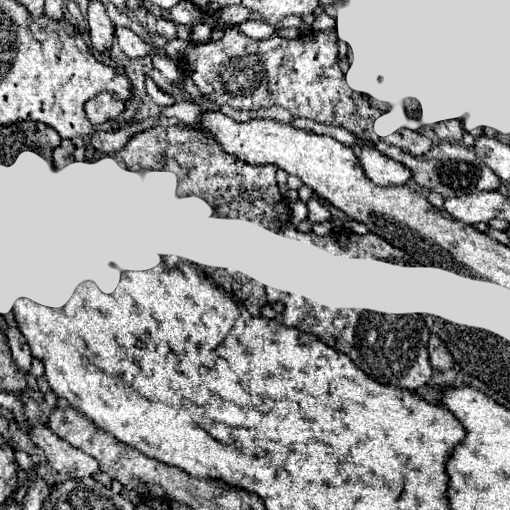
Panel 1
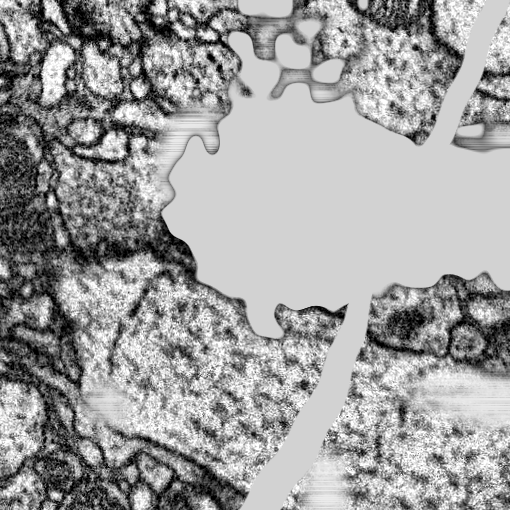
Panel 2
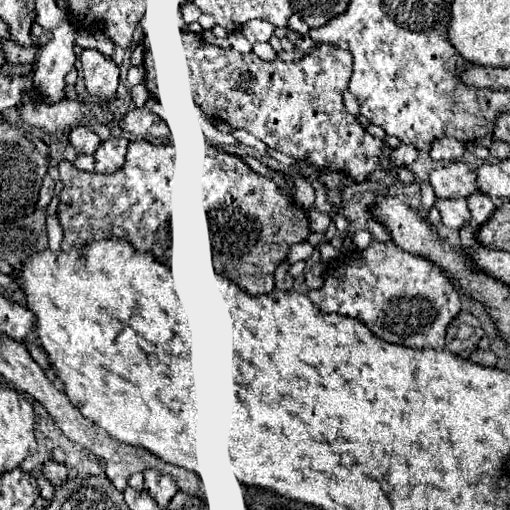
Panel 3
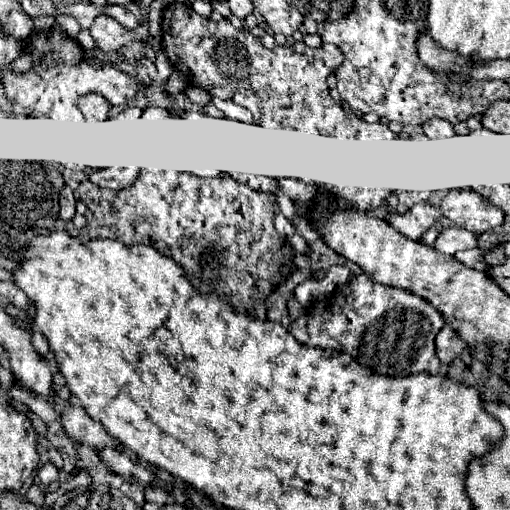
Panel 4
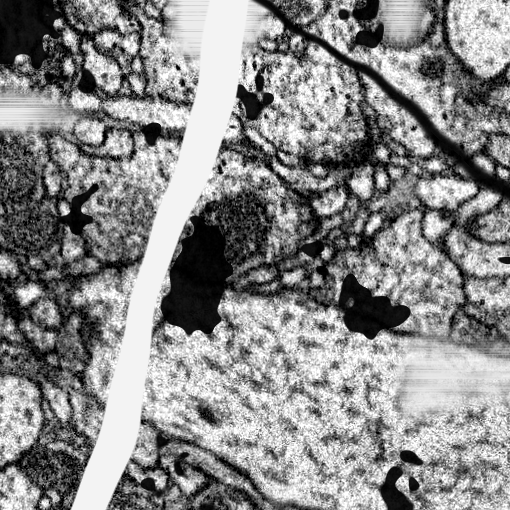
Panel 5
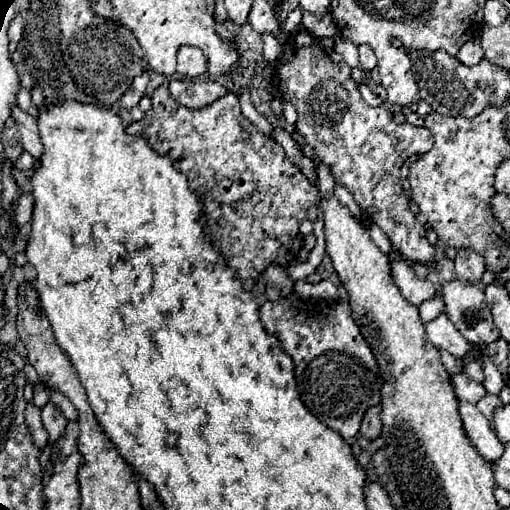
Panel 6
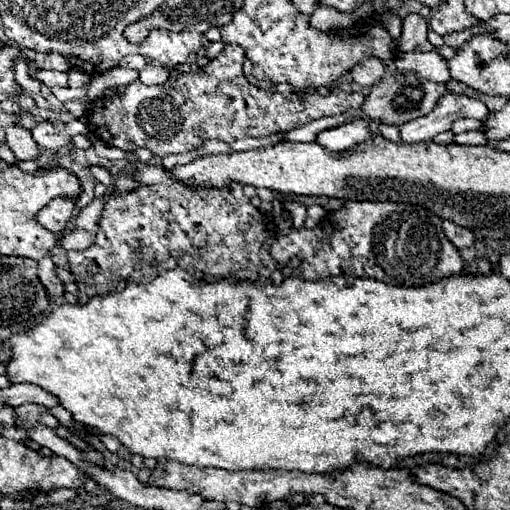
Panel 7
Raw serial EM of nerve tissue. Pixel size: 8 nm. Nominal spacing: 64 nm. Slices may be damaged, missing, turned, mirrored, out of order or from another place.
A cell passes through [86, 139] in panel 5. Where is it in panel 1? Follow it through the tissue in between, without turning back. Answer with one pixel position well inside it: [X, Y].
[102, 109]

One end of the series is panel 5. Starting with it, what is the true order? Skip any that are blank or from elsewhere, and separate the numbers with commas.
5, 2, 3, 4, 6, 7, 1

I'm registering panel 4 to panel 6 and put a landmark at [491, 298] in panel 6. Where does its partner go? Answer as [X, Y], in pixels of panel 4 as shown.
[476, 190]

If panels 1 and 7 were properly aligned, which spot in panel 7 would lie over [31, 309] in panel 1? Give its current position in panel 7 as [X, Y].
[81, 401]

